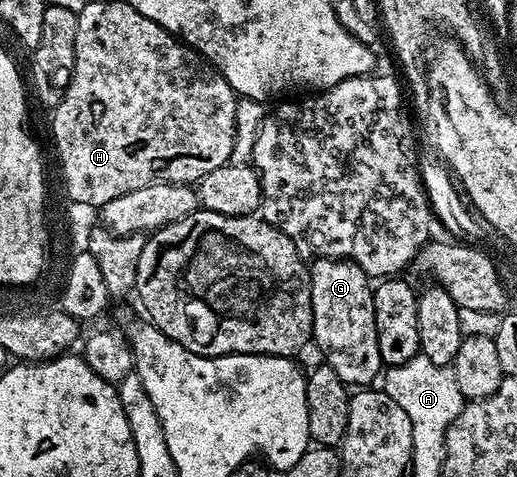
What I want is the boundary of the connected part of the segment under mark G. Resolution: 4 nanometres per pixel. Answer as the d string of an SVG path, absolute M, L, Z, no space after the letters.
M315 258L308 267L312 289L312 336L313 346L322 350L325 366L336 369L336 377L351 388L362 389L374 378L381 376L384 364L380 357L380 341L376 337L376 309L374 308L374 287L368 276L349 259Z

